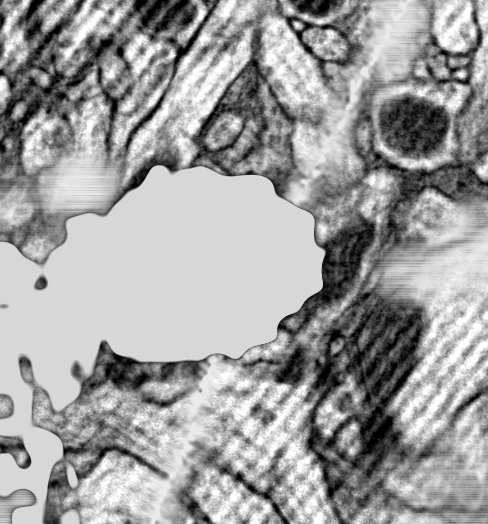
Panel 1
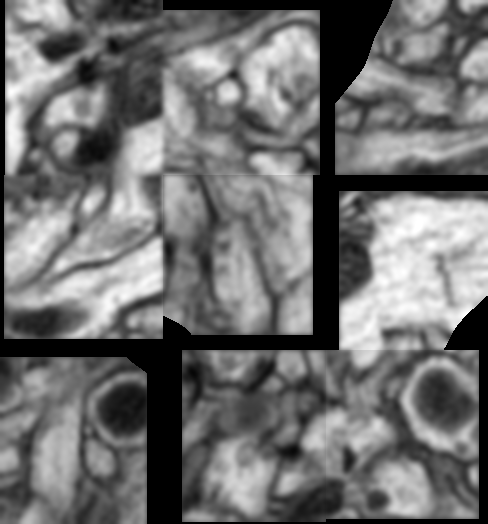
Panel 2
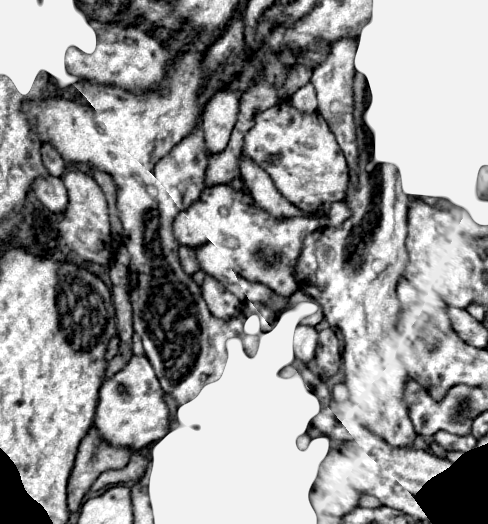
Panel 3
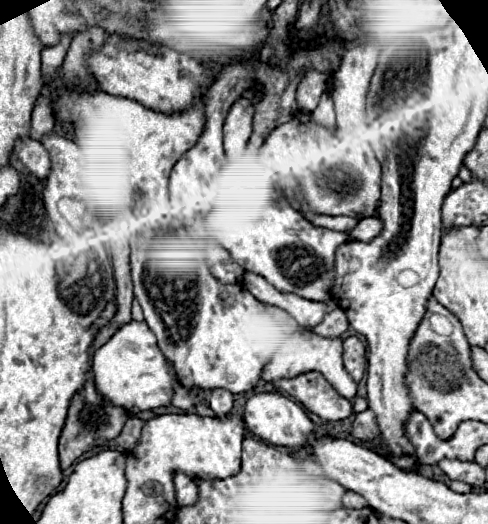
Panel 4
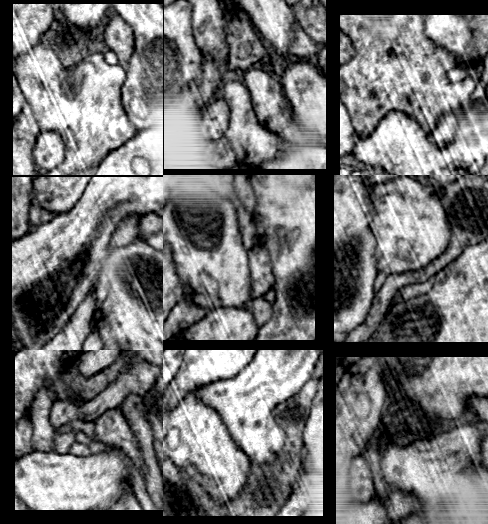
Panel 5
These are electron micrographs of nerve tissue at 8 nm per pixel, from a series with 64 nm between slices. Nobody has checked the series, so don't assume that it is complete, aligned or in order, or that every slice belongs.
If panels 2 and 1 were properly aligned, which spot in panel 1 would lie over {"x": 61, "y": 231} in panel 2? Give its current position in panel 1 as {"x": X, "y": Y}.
{"x": 101, "y": 108}

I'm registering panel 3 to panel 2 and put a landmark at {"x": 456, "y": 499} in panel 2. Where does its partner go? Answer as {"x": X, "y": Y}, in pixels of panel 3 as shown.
{"x": 100, "y": 468}

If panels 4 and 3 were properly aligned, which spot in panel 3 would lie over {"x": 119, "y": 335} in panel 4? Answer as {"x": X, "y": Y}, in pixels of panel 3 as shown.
{"x": 121, "y": 371}

